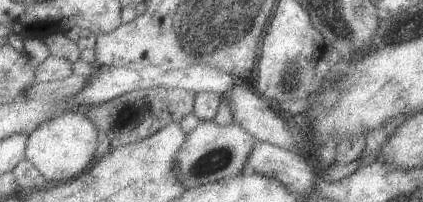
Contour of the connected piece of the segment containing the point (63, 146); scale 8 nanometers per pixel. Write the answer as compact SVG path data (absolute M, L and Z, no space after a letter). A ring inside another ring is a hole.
M85 112L66 113L44 122L32 133L27 157L44 173L50 184L67 183L76 179L98 160L96 156L98 144L101 143L100 136L97 124Z

